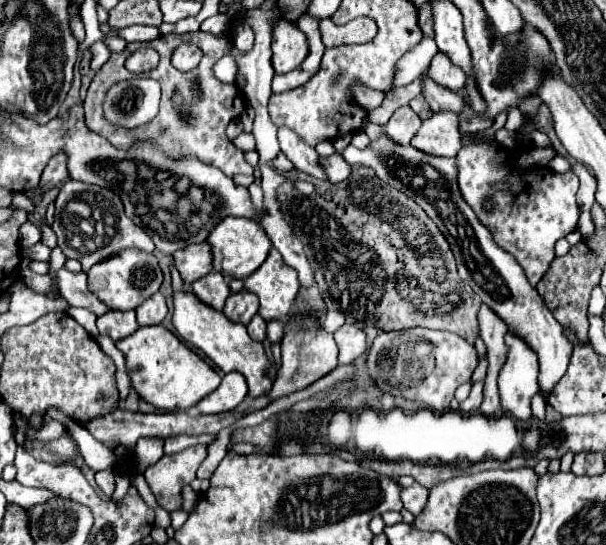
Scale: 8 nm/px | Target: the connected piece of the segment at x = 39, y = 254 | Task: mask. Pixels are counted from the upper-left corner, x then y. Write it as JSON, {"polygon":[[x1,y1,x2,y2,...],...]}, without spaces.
{"polygon":[[35,244,35,246,29,246,29,248,21,248,21,254,27,256,27,258,31,258,31,260,43,260,43,262,47,262,51,250,47,246,43,246,43,244]]}

